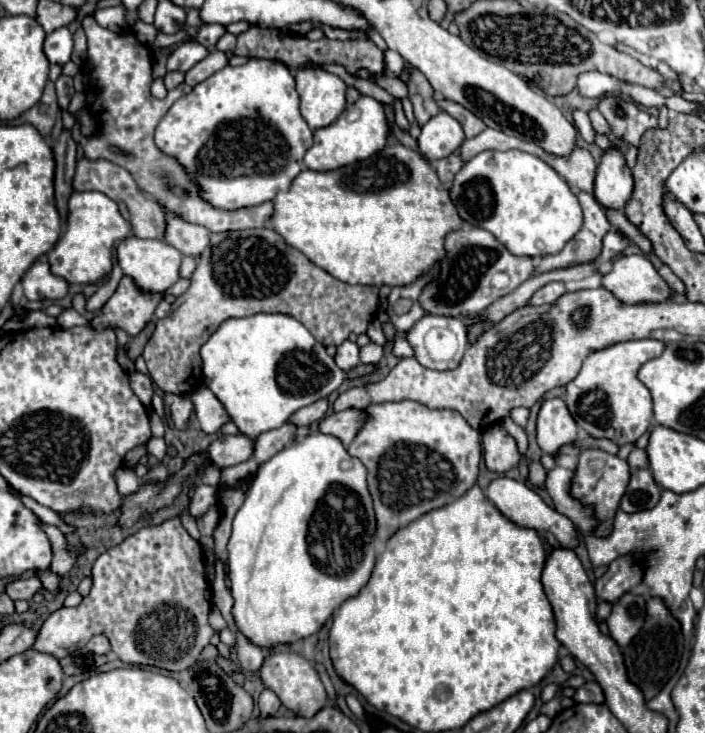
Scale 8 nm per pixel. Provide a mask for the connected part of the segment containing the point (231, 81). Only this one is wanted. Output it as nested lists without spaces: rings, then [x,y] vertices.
[[[252,58],[250,62],[242,64],[242,66],[224,66],[222,70],[218,70],[216,74],[212,74],[210,78],[206,78],[204,82],[196,84],[194,90],[186,96],[182,96],[180,100],[176,100],[170,110],[166,112],[166,116],[160,120],[158,128],[156,128],[156,144],[158,148],[162,148],[162,152],[178,158],[178,162],[190,172],[190,176],[194,176],[194,180],[198,180],[200,188],[202,188],[202,198],[206,202],[210,202],[216,208],[226,208],[226,210],[234,210],[234,208],[244,208],[244,206],[254,206],[254,204],[262,204],[268,200],[274,200],[274,196],[282,190],[282,188],[290,188],[290,180],[294,180],[294,176],[298,176],[298,172],[302,172],[304,168],[304,154],[306,154],[306,142],[312,142],[312,132],[308,128],[308,124],[302,120],[300,116],[300,98],[296,92],[296,84],[294,78],[290,74],[290,70],[276,60],[260,60],[260,58]]]

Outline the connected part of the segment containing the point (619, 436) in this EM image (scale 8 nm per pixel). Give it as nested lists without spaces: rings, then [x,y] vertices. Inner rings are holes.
[[[644,338],[618,342],[610,348],[592,352],[584,364],[580,374],[566,386],[568,396],[566,404],[576,424],[584,428],[594,438],[610,438],[612,442],[624,446],[628,442],[636,442],[652,422],[652,398],[650,390],[636,378],[638,370],[644,362],[660,356],[666,348],[666,342]]]

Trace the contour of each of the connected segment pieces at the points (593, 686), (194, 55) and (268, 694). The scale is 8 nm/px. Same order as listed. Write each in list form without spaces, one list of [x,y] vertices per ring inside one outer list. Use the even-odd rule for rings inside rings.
[[[586,682],[580,686],[574,694],[576,702],[592,702],[592,704],[602,704],[604,702],[604,692],[596,682]]]
[[[184,42],[180,44],[168,58],[168,70],[180,70],[188,72],[192,66],[196,66],[202,58],[208,56],[208,48],[198,42]]]
[[[266,688],[258,698],[258,708],[260,708],[262,716],[274,716],[280,708],[280,698],[272,690]]]

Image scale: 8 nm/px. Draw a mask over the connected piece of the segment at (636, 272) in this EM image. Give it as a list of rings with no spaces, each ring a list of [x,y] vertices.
[[[642,254],[618,256],[612,262],[612,268],[602,274],[602,286],[626,304],[662,302],[670,296],[668,284]]]

